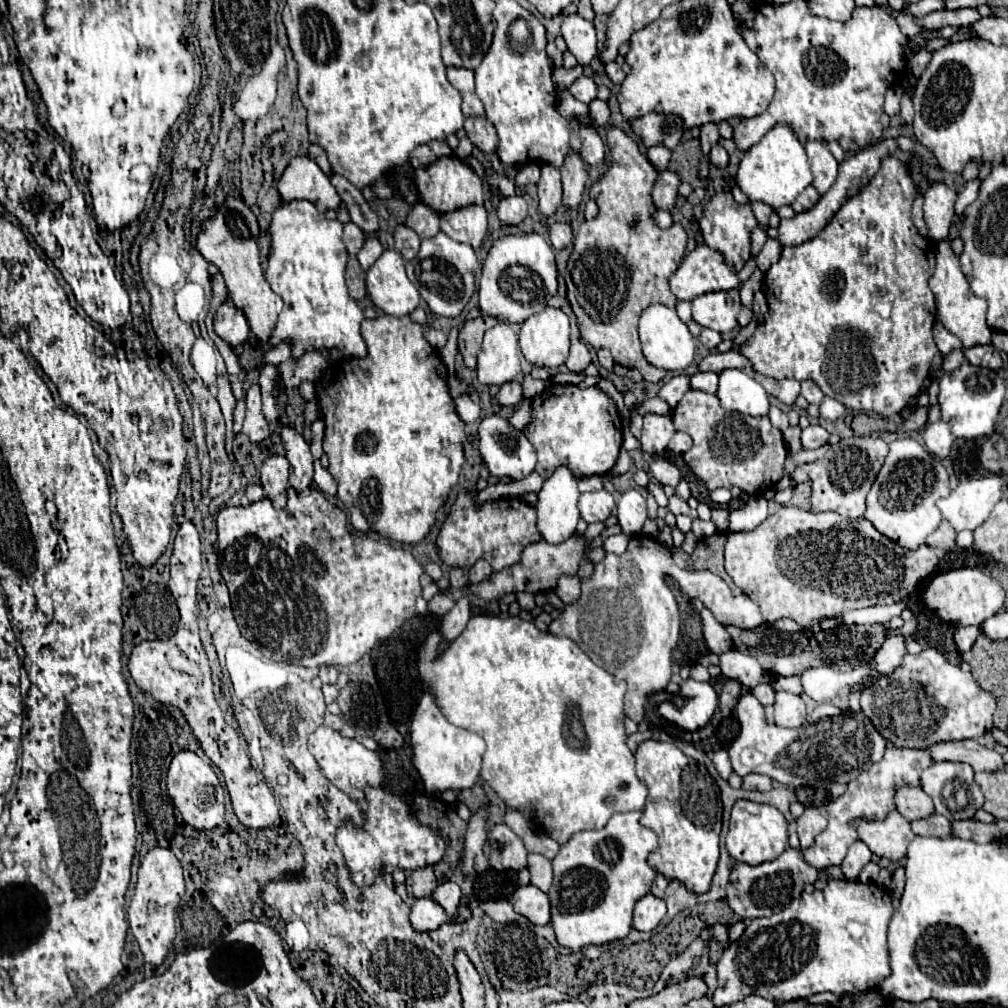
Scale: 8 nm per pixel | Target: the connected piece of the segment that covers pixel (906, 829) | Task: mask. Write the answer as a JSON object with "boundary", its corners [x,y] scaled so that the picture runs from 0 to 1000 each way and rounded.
{"boundary":[[[890,804],[882,806],[878,813],[848,812],[846,821],[866,847],[870,847],[872,851],[878,849],[886,855],[898,849],[902,835],[908,831],[902,815]]]}

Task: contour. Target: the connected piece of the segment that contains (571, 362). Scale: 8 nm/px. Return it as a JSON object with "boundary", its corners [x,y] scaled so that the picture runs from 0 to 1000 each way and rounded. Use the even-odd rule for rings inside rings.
{"boundary":[[[566,337],[566,347],[564,353],[561,357],[563,367],[566,369],[578,369],[586,359],[586,351],[582,347],[582,343],[576,337]]]}

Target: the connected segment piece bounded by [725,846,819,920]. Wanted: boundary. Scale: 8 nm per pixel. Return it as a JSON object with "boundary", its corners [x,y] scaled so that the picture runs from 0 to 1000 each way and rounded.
{"boundary":[[[781,841],[775,849],[771,849],[765,855],[753,857],[753,859],[743,859],[743,857],[729,857],[725,863],[725,871],[721,877],[721,889],[719,895],[723,901],[733,907],[735,911],[755,911],[755,909],[767,909],[775,905],[779,899],[785,897],[785,893],[793,891],[799,877],[807,877],[813,869],[813,863],[803,861],[793,849],[793,843]]]}

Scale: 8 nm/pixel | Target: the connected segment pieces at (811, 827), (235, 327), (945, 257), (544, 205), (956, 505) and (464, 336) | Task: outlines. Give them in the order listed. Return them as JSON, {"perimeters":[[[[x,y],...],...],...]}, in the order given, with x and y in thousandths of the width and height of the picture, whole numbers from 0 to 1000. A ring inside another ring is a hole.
{"perimeters":[[[[799,802],[797,810],[791,812],[791,829],[795,833],[795,841],[803,841],[813,825],[820,819],[820,810],[813,802]]],[[[223,300],[215,312],[213,312],[213,317],[211,317],[211,327],[213,331],[223,337],[229,345],[235,345],[239,343],[247,331],[249,331],[249,325],[241,313],[239,308],[235,308],[229,300]]],[[[939,238],[930,240],[930,264],[928,264],[928,272],[922,278],[922,286],[928,292],[928,300],[930,300],[930,317],[943,329],[947,331],[955,345],[965,345],[971,341],[983,341],[983,325],[977,319],[977,308],[979,302],[975,296],[969,296],[961,282],[959,276],[955,274],[953,266],[951,266],[951,256],[949,252],[943,248]]],[[[547,163],[537,165],[537,179],[533,181],[533,190],[535,190],[535,208],[537,208],[537,212],[543,214],[543,216],[551,214],[551,210],[559,202],[557,200],[559,188],[557,188],[555,167],[551,167]]],[[[989,470],[961,476],[951,480],[939,494],[934,494],[930,504],[949,528],[967,526],[981,514],[987,498],[993,496],[995,478],[995,472]]],[[[475,313],[471,317],[461,319],[461,323],[455,327],[455,337],[453,337],[453,345],[455,351],[459,353],[459,359],[463,365],[471,365],[473,363],[473,351],[477,347],[477,337],[479,331],[489,325],[489,321],[493,321],[493,315],[489,313]]]]}

